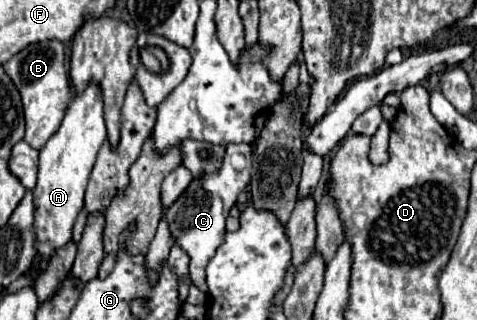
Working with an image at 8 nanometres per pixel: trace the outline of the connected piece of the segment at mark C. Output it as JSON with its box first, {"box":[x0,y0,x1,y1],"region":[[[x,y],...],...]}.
{"box":[164,145,252,293],"region":[[[228,145],[220,173],[216,173],[216,177],[192,181],[190,187],[164,213],[164,219],[172,233],[172,241],[182,251],[186,251],[186,255],[190,257],[190,275],[192,275],[194,285],[202,293],[208,291],[206,265],[208,265],[212,253],[216,253],[218,245],[224,243],[226,217],[228,217],[230,207],[234,205],[238,193],[246,189],[250,175],[252,175],[252,147],[250,145]]]}

